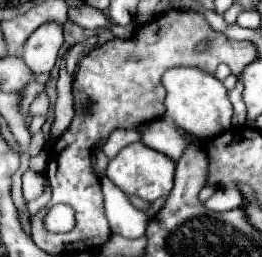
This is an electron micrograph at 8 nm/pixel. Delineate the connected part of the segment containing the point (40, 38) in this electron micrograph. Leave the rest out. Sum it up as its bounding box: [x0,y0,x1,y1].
[22,23,62,73]

